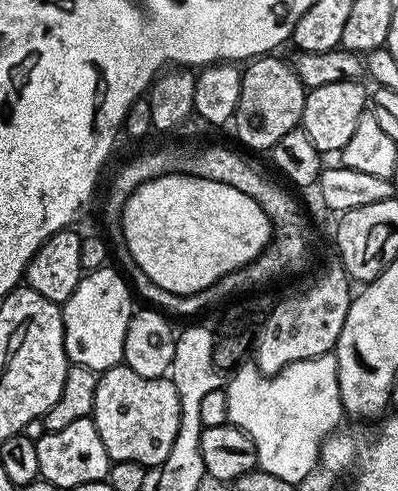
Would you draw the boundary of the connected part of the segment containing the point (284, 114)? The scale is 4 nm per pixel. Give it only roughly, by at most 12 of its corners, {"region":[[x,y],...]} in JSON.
{"region":[[276,54],[243,69],[234,117],[267,153],[300,127],[306,89]]}

